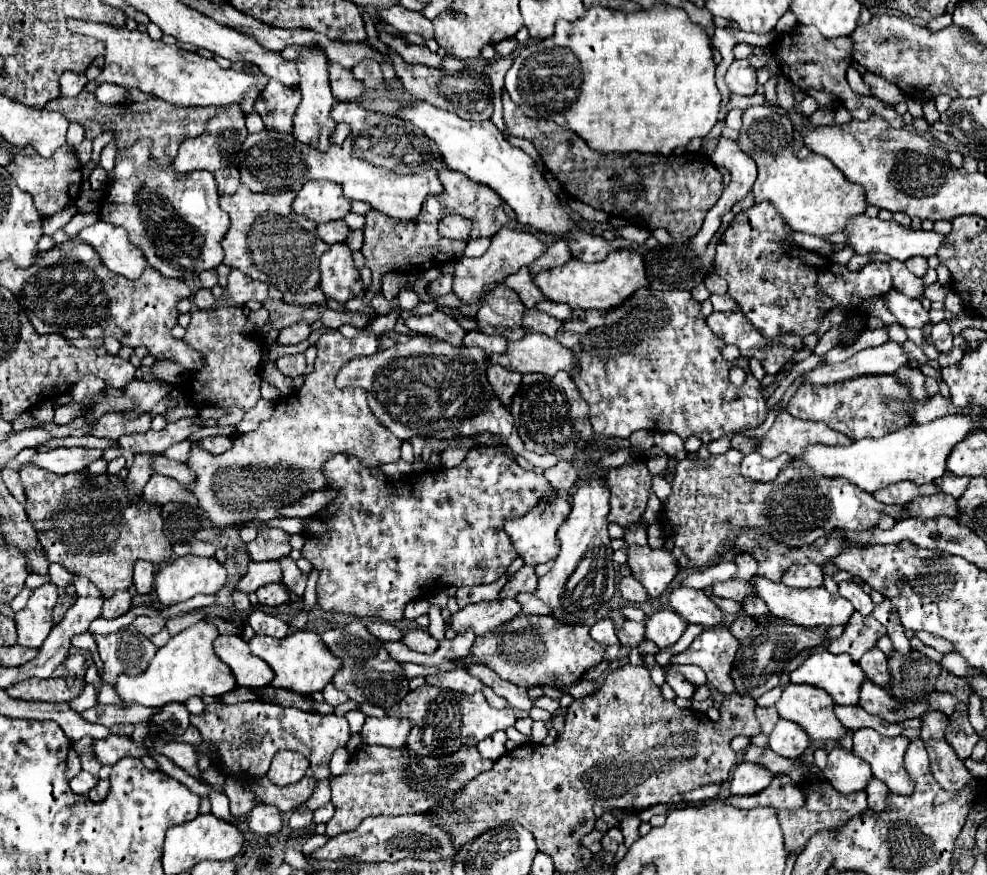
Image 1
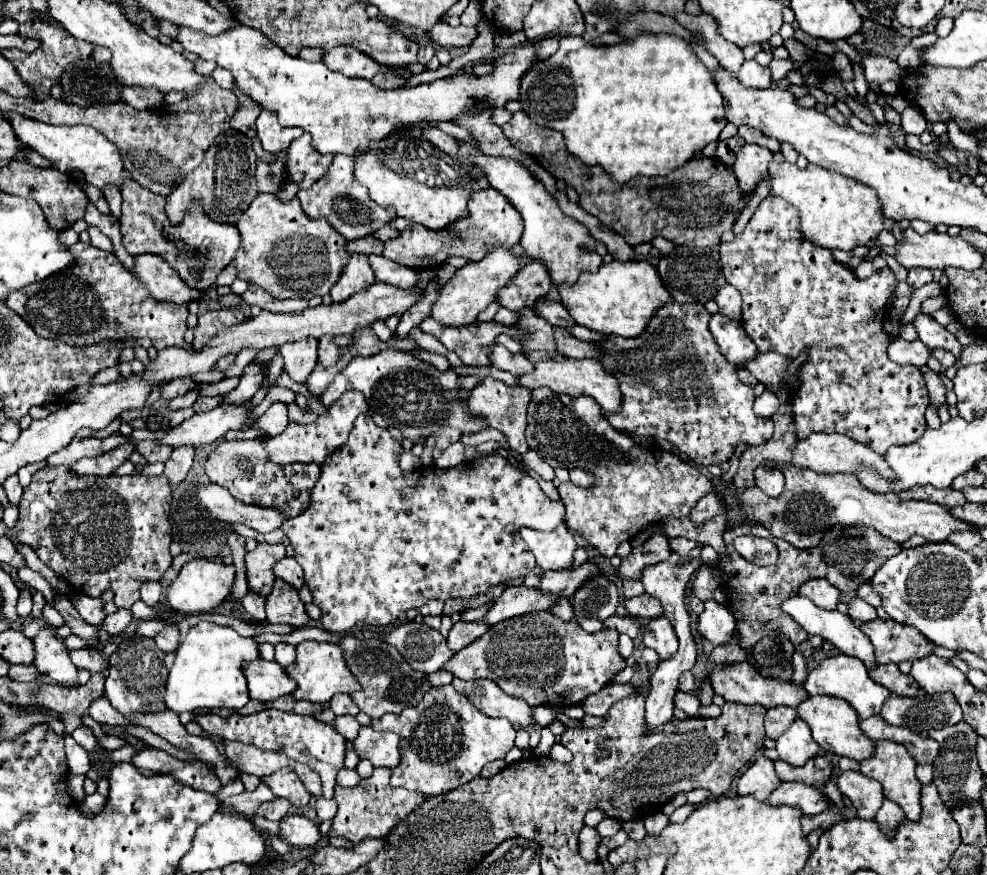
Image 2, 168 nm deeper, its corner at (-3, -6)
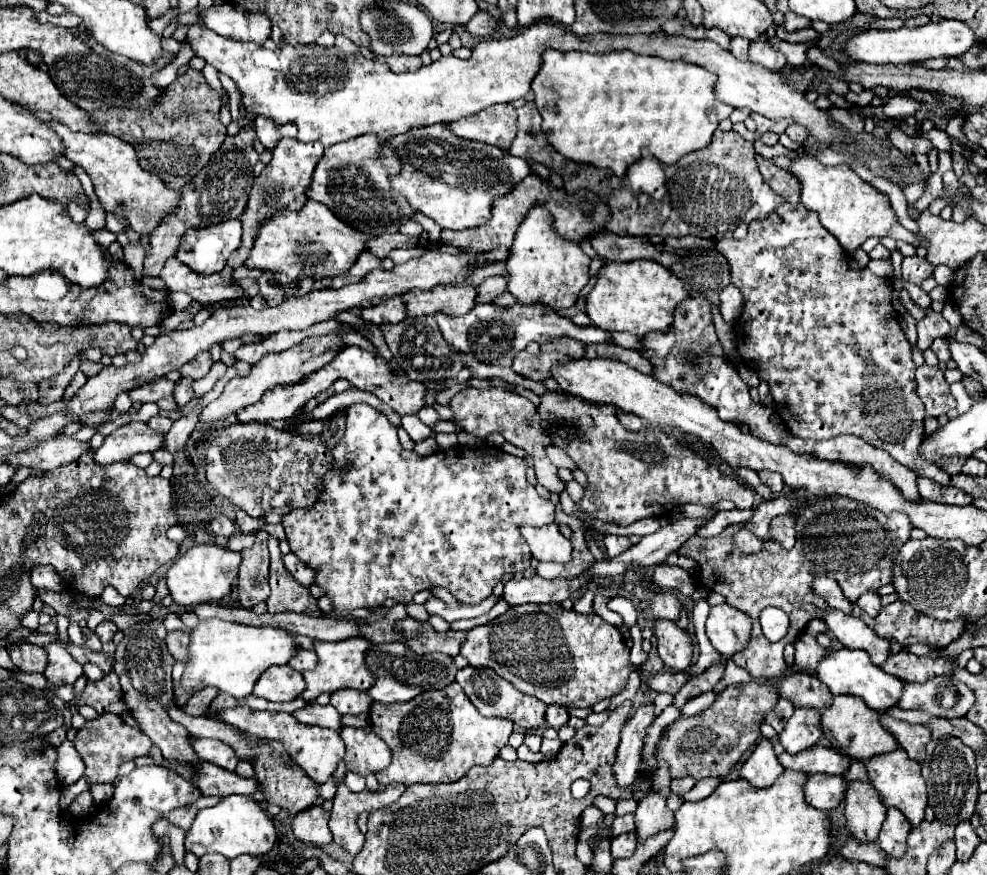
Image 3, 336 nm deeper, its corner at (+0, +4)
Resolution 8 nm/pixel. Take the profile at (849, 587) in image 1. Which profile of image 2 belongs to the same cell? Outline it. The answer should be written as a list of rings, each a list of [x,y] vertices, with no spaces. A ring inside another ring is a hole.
[[[852,598],[848,602],[848,616],[852,620],[862,620],[862,622],[870,622],[870,620],[876,620],[876,608],[866,604],[864,600],[860,598]]]

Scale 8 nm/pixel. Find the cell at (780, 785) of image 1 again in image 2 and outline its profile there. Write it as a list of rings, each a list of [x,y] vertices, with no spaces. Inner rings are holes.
[[[782,782],[768,798],[768,802],[772,806],[778,804],[788,804],[794,806],[798,810],[802,810],[802,814],[820,814],[828,808],[828,798],[824,794],[820,794],[814,786],[806,786],[806,784],[798,784],[798,782]]]

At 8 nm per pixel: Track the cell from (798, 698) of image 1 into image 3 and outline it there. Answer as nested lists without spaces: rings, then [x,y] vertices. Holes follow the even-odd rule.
[[[835,696],[833,704],[823,710],[823,718],[821,718],[821,726],[823,726],[823,734],[829,740],[831,748],[839,750],[839,754],[851,756],[855,760],[869,760],[877,754],[885,754],[889,750],[897,750],[899,742],[893,740],[893,736],[881,726],[879,722],[879,712],[869,710],[869,706],[865,706],[865,702],[861,702],[861,698],[857,696]]]

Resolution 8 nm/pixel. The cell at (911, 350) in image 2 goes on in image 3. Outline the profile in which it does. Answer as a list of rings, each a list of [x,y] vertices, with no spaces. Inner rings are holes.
[[[929,312],[923,320],[917,322],[917,332],[919,332],[919,340],[917,340],[917,348],[923,352],[931,346],[931,342],[939,336],[947,336],[949,332],[949,322],[937,314],[937,312]]]

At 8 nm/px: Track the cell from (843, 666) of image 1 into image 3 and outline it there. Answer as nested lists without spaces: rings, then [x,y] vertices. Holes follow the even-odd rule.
[[[843,648],[833,652],[831,656],[823,658],[817,666],[817,678],[821,682],[825,682],[829,686],[829,690],[833,694],[853,694],[865,700],[865,704],[877,712],[887,710],[891,706],[895,706],[897,698],[901,698],[901,690],[903,690],[903,680],[883,672],[879,666],[875,666],[869,658],[869,654],[865,654],[865,650],[851,650],[851,648]]]

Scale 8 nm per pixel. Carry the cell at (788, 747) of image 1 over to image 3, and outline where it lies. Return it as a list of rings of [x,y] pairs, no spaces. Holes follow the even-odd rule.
[[[797,708],[787,720],[785,730],[779,734],[779,742],[789,754],[797,754],[805,748],[811,748],[821,734],[821,710]]]

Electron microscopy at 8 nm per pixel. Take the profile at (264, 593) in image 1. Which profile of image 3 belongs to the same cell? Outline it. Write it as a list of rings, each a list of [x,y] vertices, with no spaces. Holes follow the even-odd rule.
[[[269,536],[269,586],[270,595],[267,598],[269,612],[297,612],[317,616],[323,614],[317,606],[317,598],[311,596],[309,588],[301,586],[289,570],[285,570],[283,554],[279,550],[279,540]]]

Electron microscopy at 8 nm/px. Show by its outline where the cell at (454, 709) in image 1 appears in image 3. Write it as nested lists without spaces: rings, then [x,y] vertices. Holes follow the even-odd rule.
[[[453,682],[445,690],[425,692],[409,702],[375,702],[371,708],[371,728],[391,748],[391,764],[387,770],[375,774],[379,784],[401,782],[411,786],[457,782],[473,766],[489,766],[497,758],[499,750],[507,746],[513,722],[481,716],[461,686]]]

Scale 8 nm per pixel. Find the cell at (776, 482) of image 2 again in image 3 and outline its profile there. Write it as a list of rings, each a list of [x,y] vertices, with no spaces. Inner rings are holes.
[[[761,470],[759,472],[759,478],[763,480],[763,484],[767,484],[769,488],[771,488],[771,492],[777,496],[777,494],[781,494],[783,490],[785,490],[785,484],[783,484],[783,478],[781,478],[781,474],[777,474],[777,472],[771,472],[771,470]]]

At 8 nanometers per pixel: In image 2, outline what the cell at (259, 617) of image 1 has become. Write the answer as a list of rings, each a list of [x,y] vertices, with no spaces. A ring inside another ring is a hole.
[[[276,644],[276,662],[282,666],[290,666],[296,660],[296,648],[292,644]]]

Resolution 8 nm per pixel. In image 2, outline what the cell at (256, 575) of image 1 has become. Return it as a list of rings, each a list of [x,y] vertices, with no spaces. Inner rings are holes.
[[[282,558],[280,562],[274,564],[272,568],[276,578],[282,578],[284,582],[292,584],[296,590],[300,590],[300,586],[304,584],[304,576],[302,576],[302,568],[294,558]]]

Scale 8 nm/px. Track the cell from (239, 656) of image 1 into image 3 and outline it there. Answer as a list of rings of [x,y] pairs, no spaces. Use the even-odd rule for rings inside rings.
[[[271,666],[255,684],[253,694],[271,702],[291,702],[305,690],[305,680],[289,666]]]

